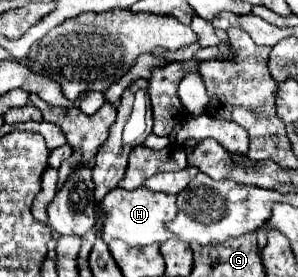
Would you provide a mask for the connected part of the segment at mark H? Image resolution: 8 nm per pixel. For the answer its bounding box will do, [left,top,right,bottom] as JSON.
[97,186,177,246]

